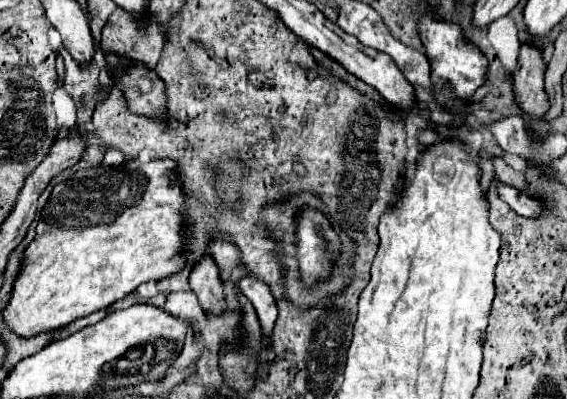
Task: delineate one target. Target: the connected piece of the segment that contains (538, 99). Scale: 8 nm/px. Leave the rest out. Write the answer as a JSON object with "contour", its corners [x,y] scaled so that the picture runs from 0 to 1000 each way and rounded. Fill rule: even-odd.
{"contour":[[[921,110],[914,135],[914,160],[903,185],[910,256],[938,291],[959,291],[966,281],[970,251],[959,226],[959,180],[963,160],[956,125],[938,110]]]}

